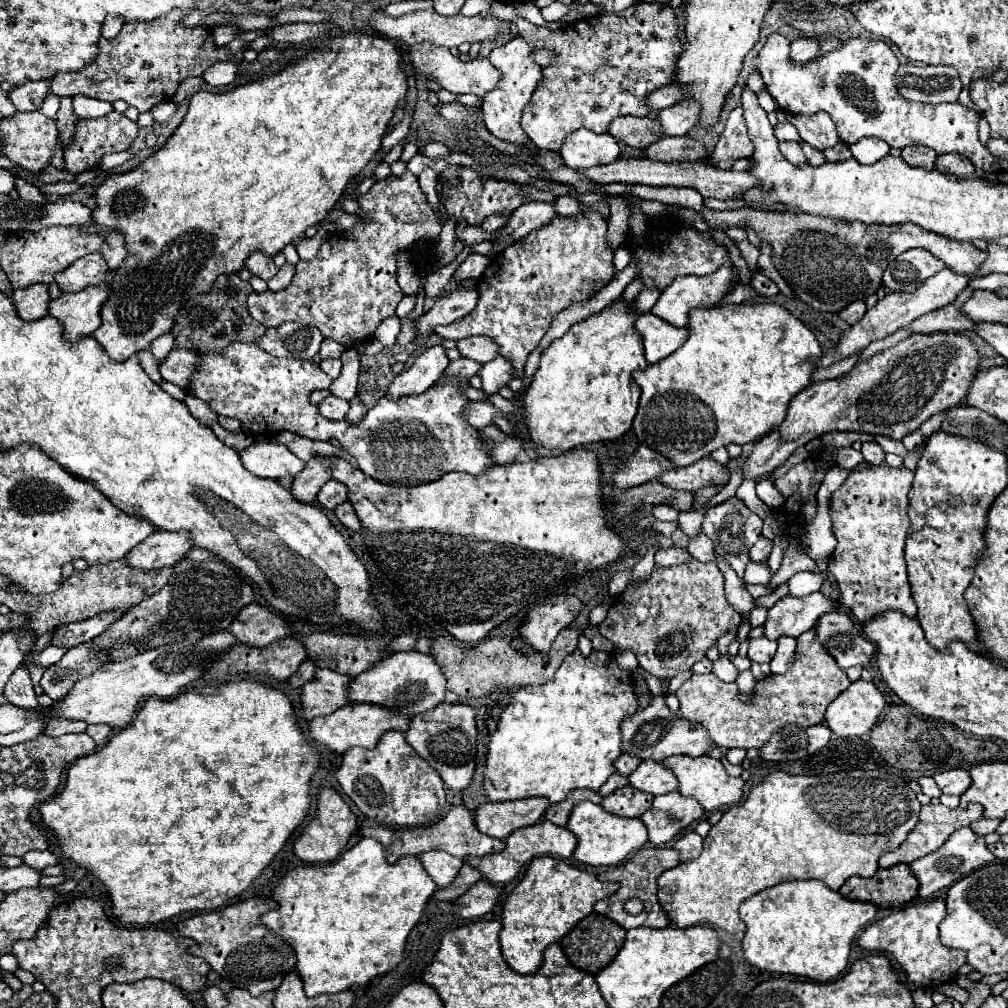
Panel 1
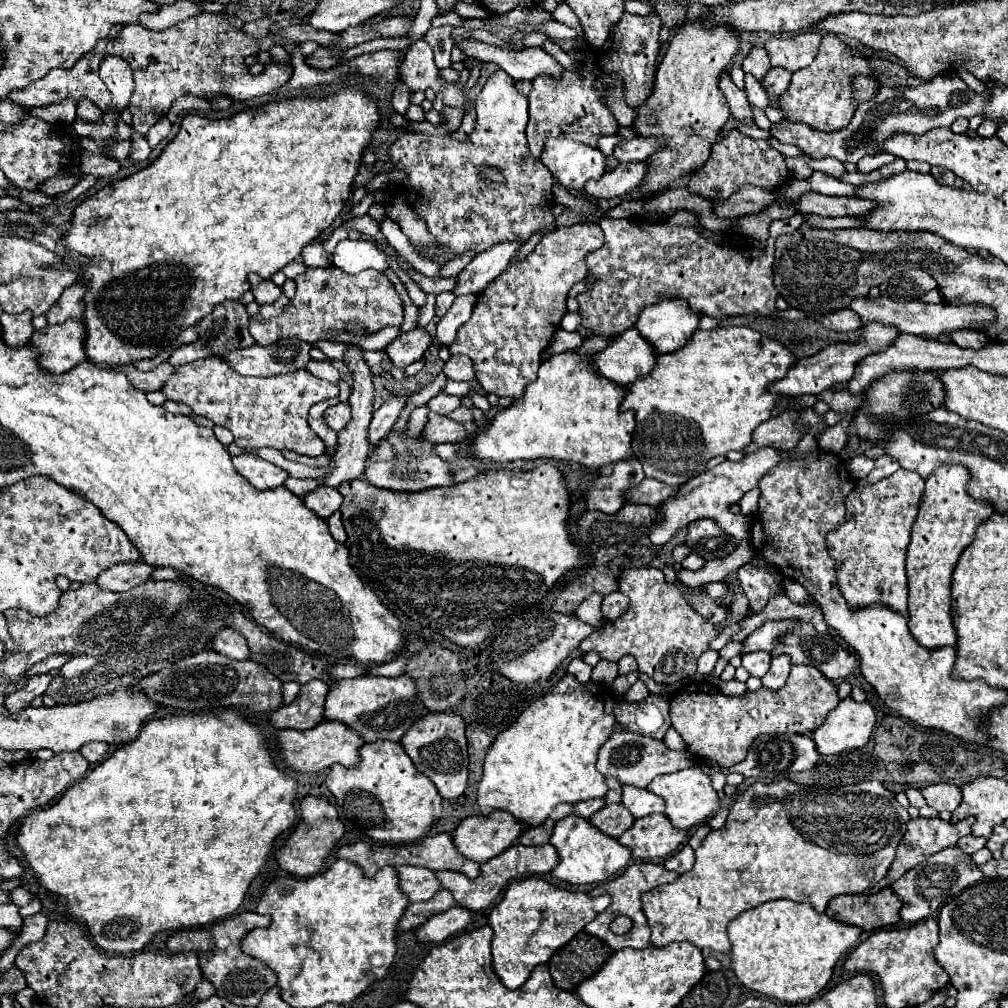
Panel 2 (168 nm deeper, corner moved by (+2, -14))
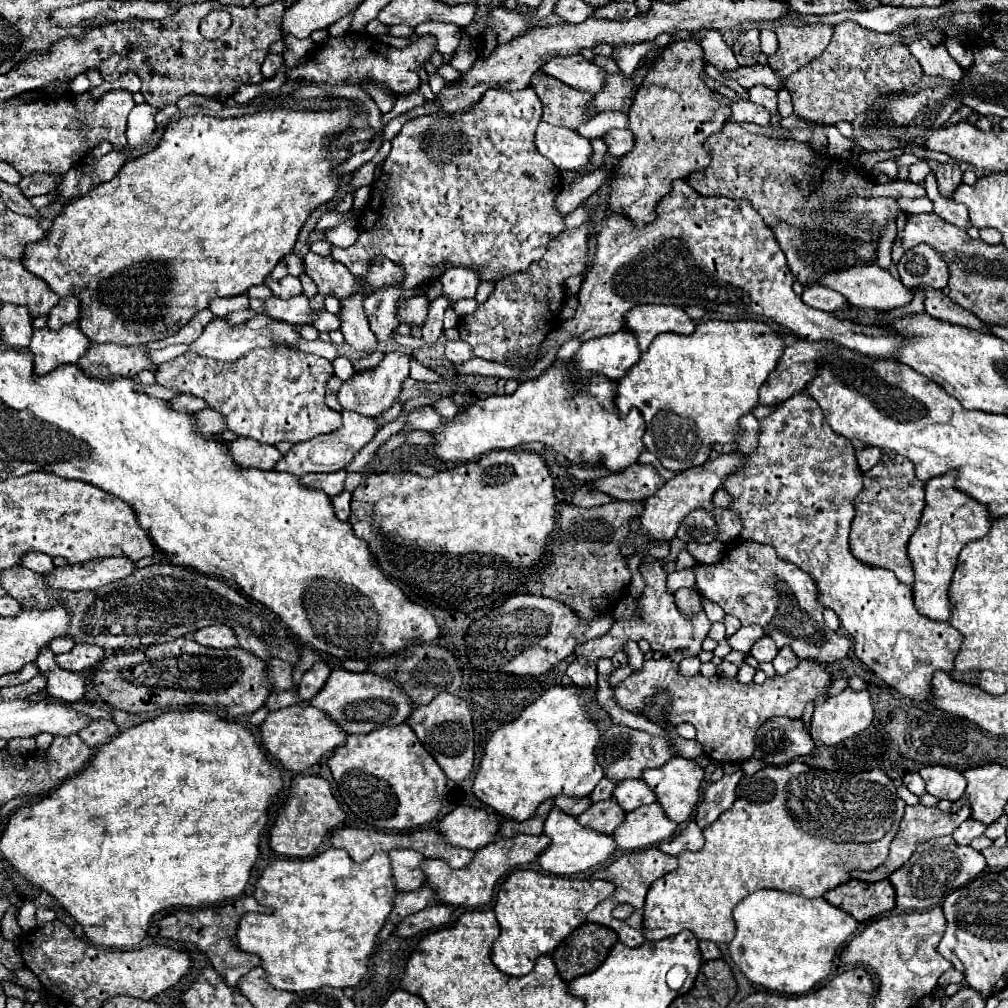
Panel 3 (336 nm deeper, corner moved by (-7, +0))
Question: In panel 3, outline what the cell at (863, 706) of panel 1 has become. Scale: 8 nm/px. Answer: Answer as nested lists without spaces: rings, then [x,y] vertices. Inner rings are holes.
[[[846,688],[838,696],[818,702],[814,708],[810,736],[824,746],[840,744],[842,740],[866,730],[872,724],[874,710],[866,690],[854,692]]]

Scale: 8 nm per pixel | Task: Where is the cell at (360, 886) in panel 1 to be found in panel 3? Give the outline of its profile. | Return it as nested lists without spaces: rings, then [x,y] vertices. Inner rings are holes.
[[[338,848],[304,860],[282,858],[262,872],[254,890],[254,898],[274,912],[244,914],[234,942],[242,952],[260,958],[266,980],[276,990],[304,992],[322,986],[356,986],[366,976],[368,958],[392,910],[394,896],[396,888],[386,852],[376,852],[360,864]]]

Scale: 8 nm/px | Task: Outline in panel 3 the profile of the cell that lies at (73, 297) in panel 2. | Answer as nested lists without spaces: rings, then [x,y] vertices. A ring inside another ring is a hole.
[[[68,296],[68,298],[60,298],[60,302],[52,308],[52,312],[48,314],[48,322],[46,326],[50,330],[60,330],[64,324],[72,324],[78,322],[78,314],[80,314],[80,304],[76,302],[76,298]]]

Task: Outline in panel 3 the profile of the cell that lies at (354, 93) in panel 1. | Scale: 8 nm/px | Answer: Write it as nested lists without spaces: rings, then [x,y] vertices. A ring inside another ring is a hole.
[[[284,108],[276,110],[264,110],[252,116],[242,118],[210,118],[210,116],[184,116],[178,122],[172,122],[164,134],[158,146],[138,158],[126,160],[126,164],[120,168],[120,172],[108,180],[100,182],[90,188],[88,194],[78,196],[70,200],[70,204],[64,206],[64,212],[54,218],[50,232],[24,248],[24,268],[32,272],[34,276],[42,278],[59,297],[69,295],[78,296],[80,300],[80,320],[78,326],[88,336],[90,342],[114,342],[122,346],[144,346],[154,340],[164,340],[172,334],[176,334],[184,324],[190,322],[192,316],[196,316],[200,310],[208,308],[214,298],[222,296],[238,296],[244,294],[250,286],[264,284],[264,278],[274,270],[274,266],[290,254],[290,250],[296,244],[298,230],[310,216],[314,208],[320,204],[328,204],[334,200],[338,190],[338,176],[332,172],[332,168],[346,158],[350,158],[348,146],[330,146],[336,136],[348,128],[350,118],[356,114],[348,108],[336,110],[336,112],[292,112]]]

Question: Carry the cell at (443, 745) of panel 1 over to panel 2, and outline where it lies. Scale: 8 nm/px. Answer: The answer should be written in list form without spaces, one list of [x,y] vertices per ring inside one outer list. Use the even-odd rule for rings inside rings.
[[[431,712],[413,724],[411,730],[401,738],[401,746],[413,760],[415,768],[425,774],[439,794],[447,800],[457,800],[467,786],[469,758],[467,758],[467,740],[465,740],[465,720],[457,714]]]

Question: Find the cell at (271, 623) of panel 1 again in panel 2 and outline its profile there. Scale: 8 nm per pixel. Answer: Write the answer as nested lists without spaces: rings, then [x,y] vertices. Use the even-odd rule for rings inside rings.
[[[223,628],[223,632],[215,636],[211,648],[223,656],[231,656],[233,660],[247,660],[251,656],[247,640],[235,628]]]

